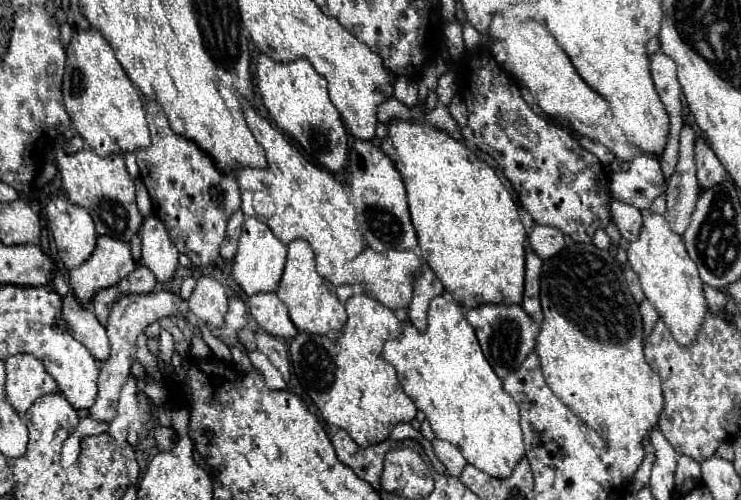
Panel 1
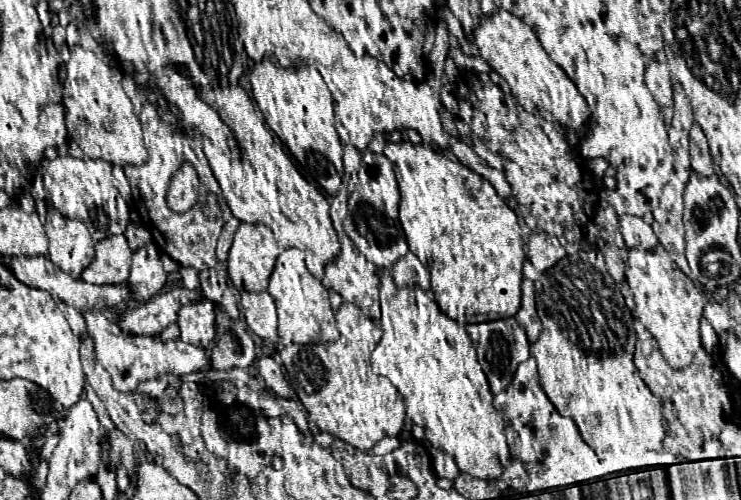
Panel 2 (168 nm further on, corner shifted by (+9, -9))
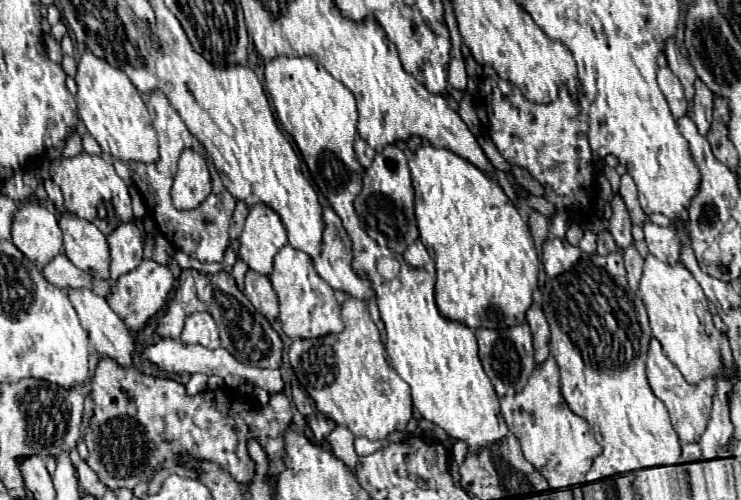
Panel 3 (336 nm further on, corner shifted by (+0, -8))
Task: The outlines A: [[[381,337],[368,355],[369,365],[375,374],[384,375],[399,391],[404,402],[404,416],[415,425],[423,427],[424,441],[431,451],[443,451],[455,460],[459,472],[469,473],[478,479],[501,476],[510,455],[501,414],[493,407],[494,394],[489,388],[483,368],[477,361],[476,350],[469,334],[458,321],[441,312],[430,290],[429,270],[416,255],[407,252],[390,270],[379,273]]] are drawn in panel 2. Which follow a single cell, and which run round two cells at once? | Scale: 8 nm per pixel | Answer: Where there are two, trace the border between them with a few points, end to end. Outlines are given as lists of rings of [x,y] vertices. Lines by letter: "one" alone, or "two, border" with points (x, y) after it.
A: two, border (390, 270), (390, 276), (398, 286), (414, 284), (428, 291)

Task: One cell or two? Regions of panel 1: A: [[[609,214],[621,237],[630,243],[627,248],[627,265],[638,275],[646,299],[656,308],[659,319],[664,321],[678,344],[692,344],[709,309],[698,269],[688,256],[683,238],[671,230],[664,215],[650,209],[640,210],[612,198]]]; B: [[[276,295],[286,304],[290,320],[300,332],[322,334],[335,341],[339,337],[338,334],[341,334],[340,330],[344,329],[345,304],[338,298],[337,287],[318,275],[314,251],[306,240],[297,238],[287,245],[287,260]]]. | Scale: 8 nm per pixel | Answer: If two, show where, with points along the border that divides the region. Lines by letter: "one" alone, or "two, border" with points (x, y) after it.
A: two, border (640, 210), (641, 226), (637, 237), (630, 243)
B: one

